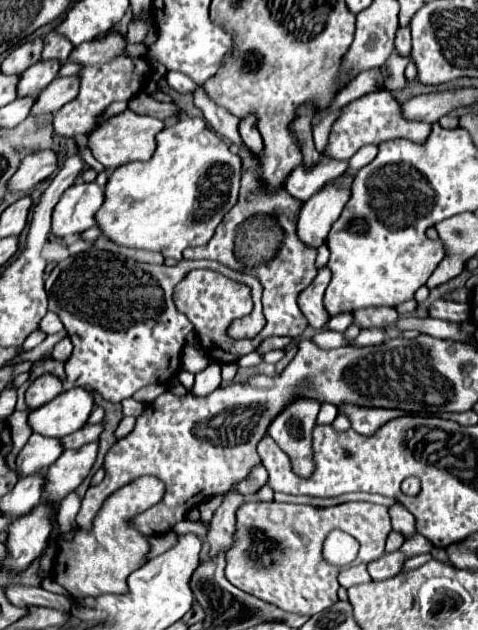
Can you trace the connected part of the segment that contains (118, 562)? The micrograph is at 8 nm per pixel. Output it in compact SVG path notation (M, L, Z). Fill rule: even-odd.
M140 477L130 485L118 489L94 519L92 531L72 529L58 537L58 557L54 559L52 577L76 597L104 595L104 593L126 593L126 577L146 563L148 541L142 533L130 527L130 519L148 507L156 505L164 495L164 483L156 477Z

